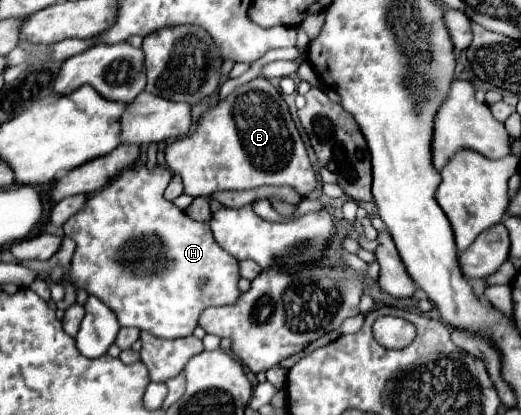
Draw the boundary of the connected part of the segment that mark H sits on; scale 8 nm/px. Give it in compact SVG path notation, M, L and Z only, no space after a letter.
M132 165L124 169L108 187L88 199L86 209L64 223L64 233L76 241L72 269L68 283L96 295L118 317L120 327L138 327L162 339L188 337L198 327L198 317L206 307L230 305L240 297L238 291L238 261L226 253L212 237L206 223L192 221L174 203L164 199L164 189L170 183L170 171L156 167L148 171L146 165Z

